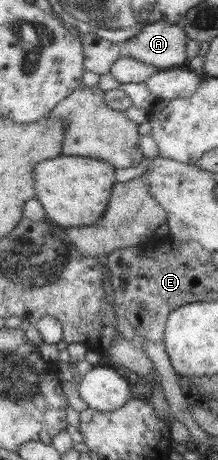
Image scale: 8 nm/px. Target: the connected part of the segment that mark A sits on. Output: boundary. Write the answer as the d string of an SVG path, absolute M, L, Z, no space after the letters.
M153 22L146 24L132 38L125 41L127 57L153 66L157 70L184 66L187 36L177 24Z

